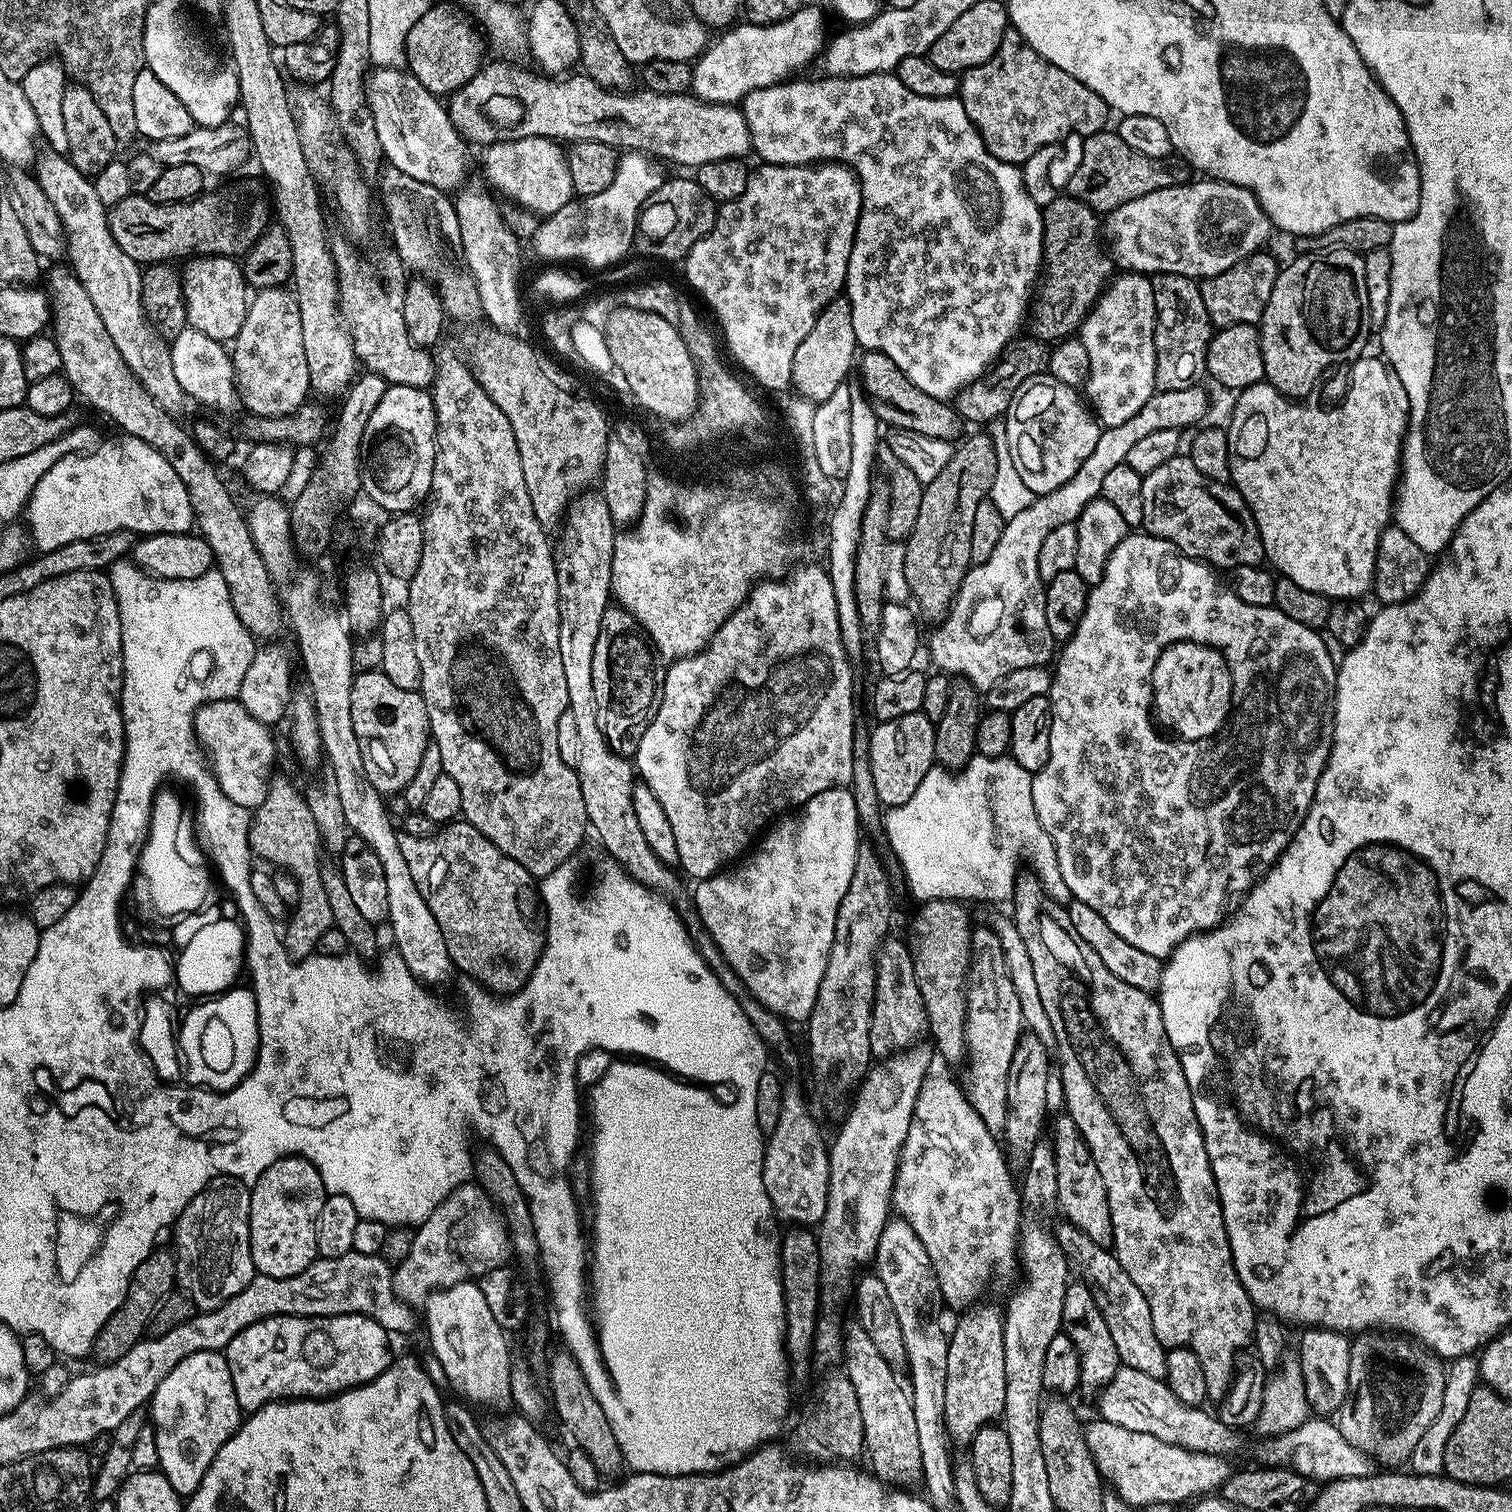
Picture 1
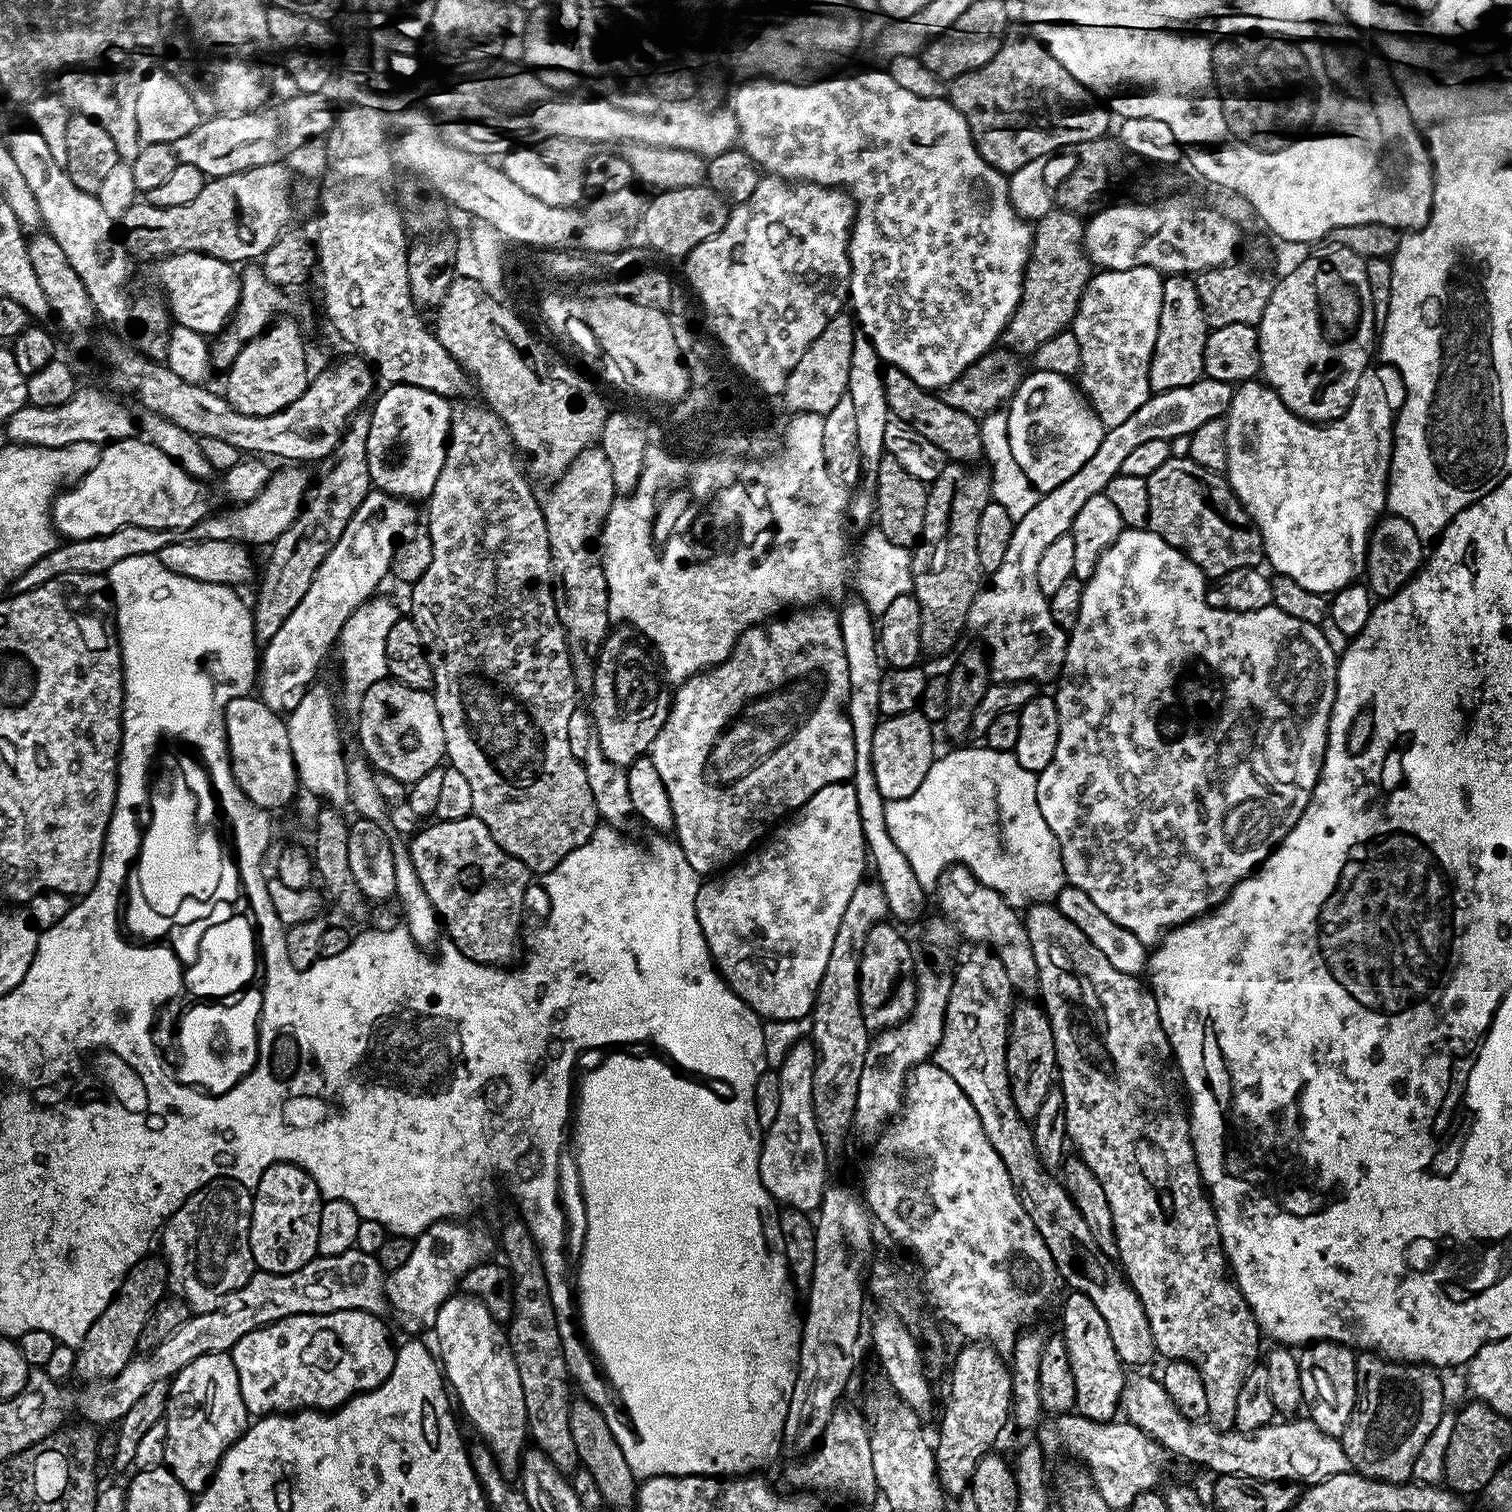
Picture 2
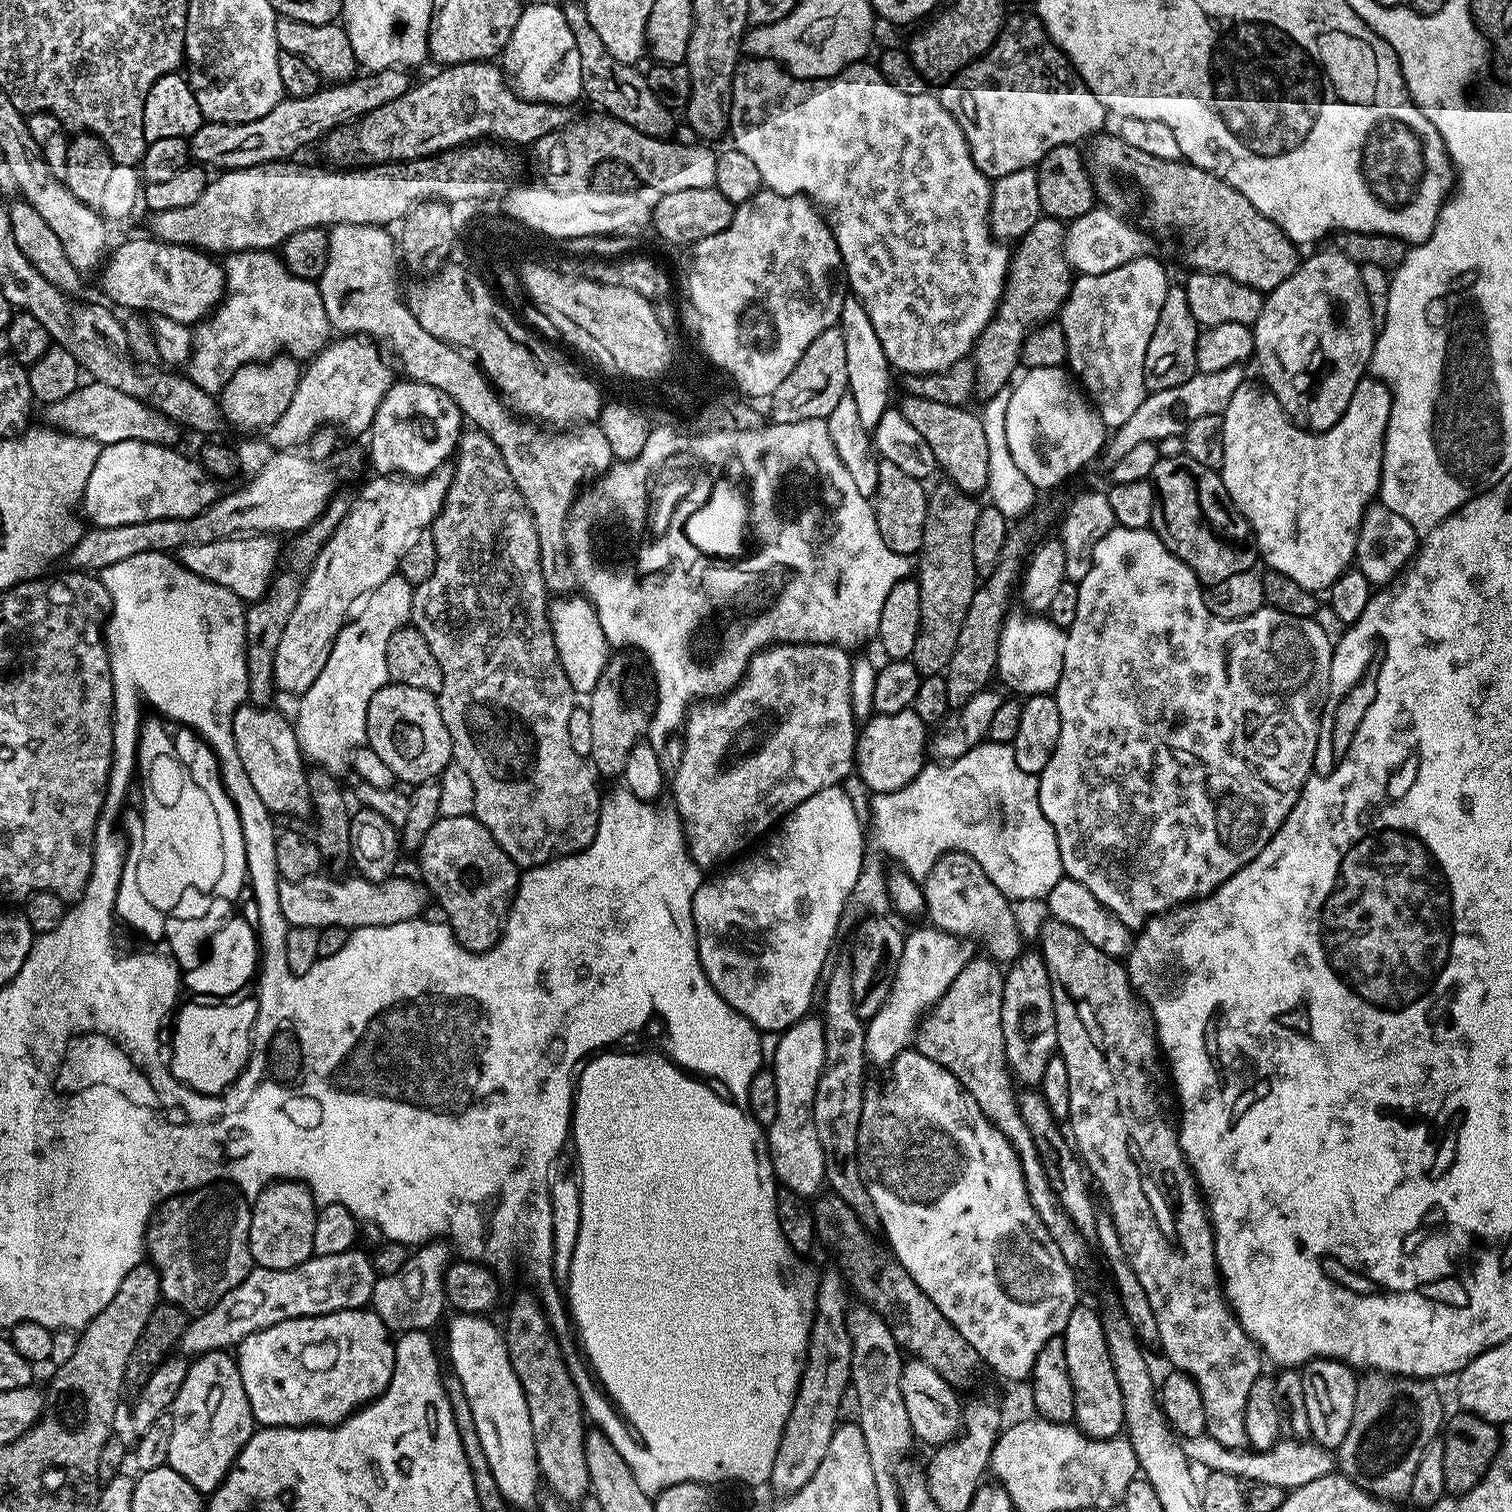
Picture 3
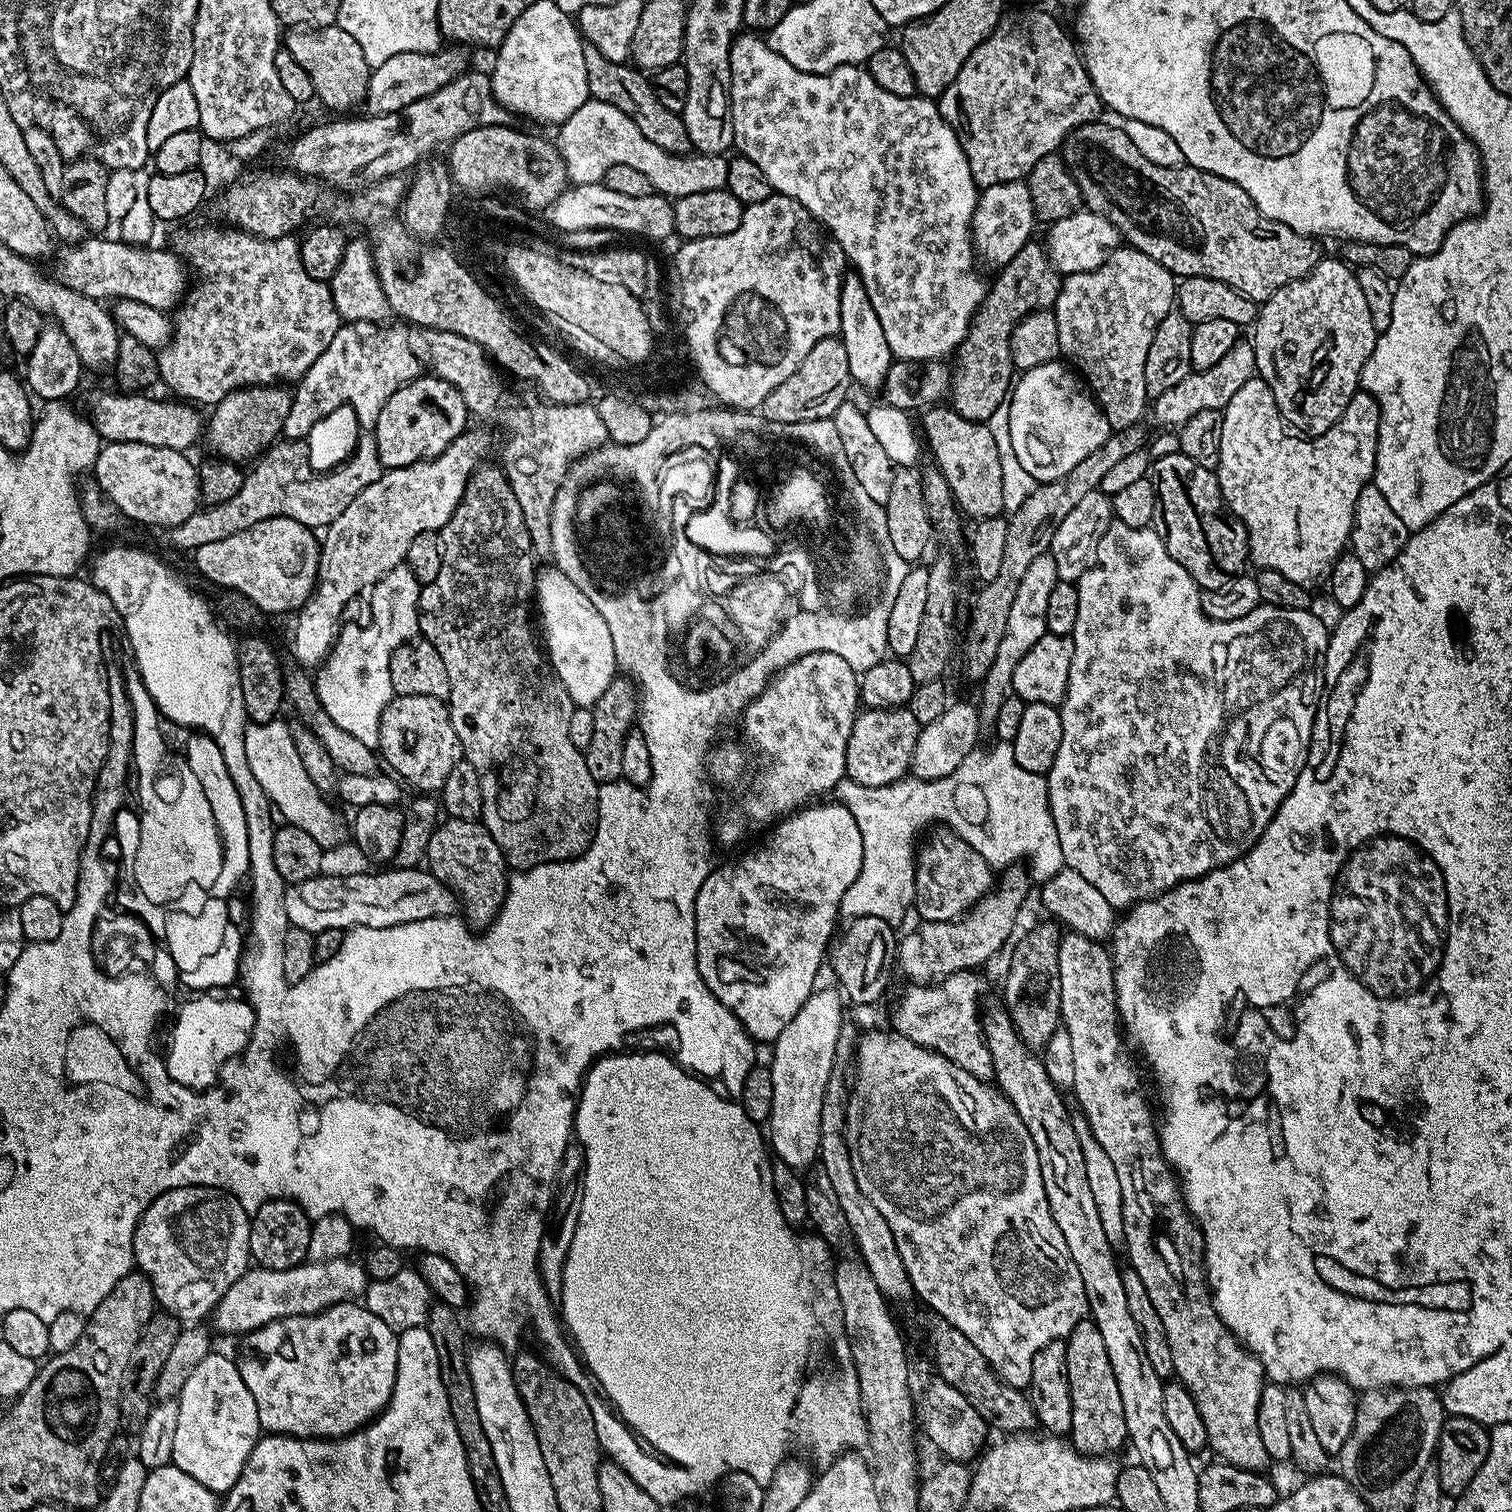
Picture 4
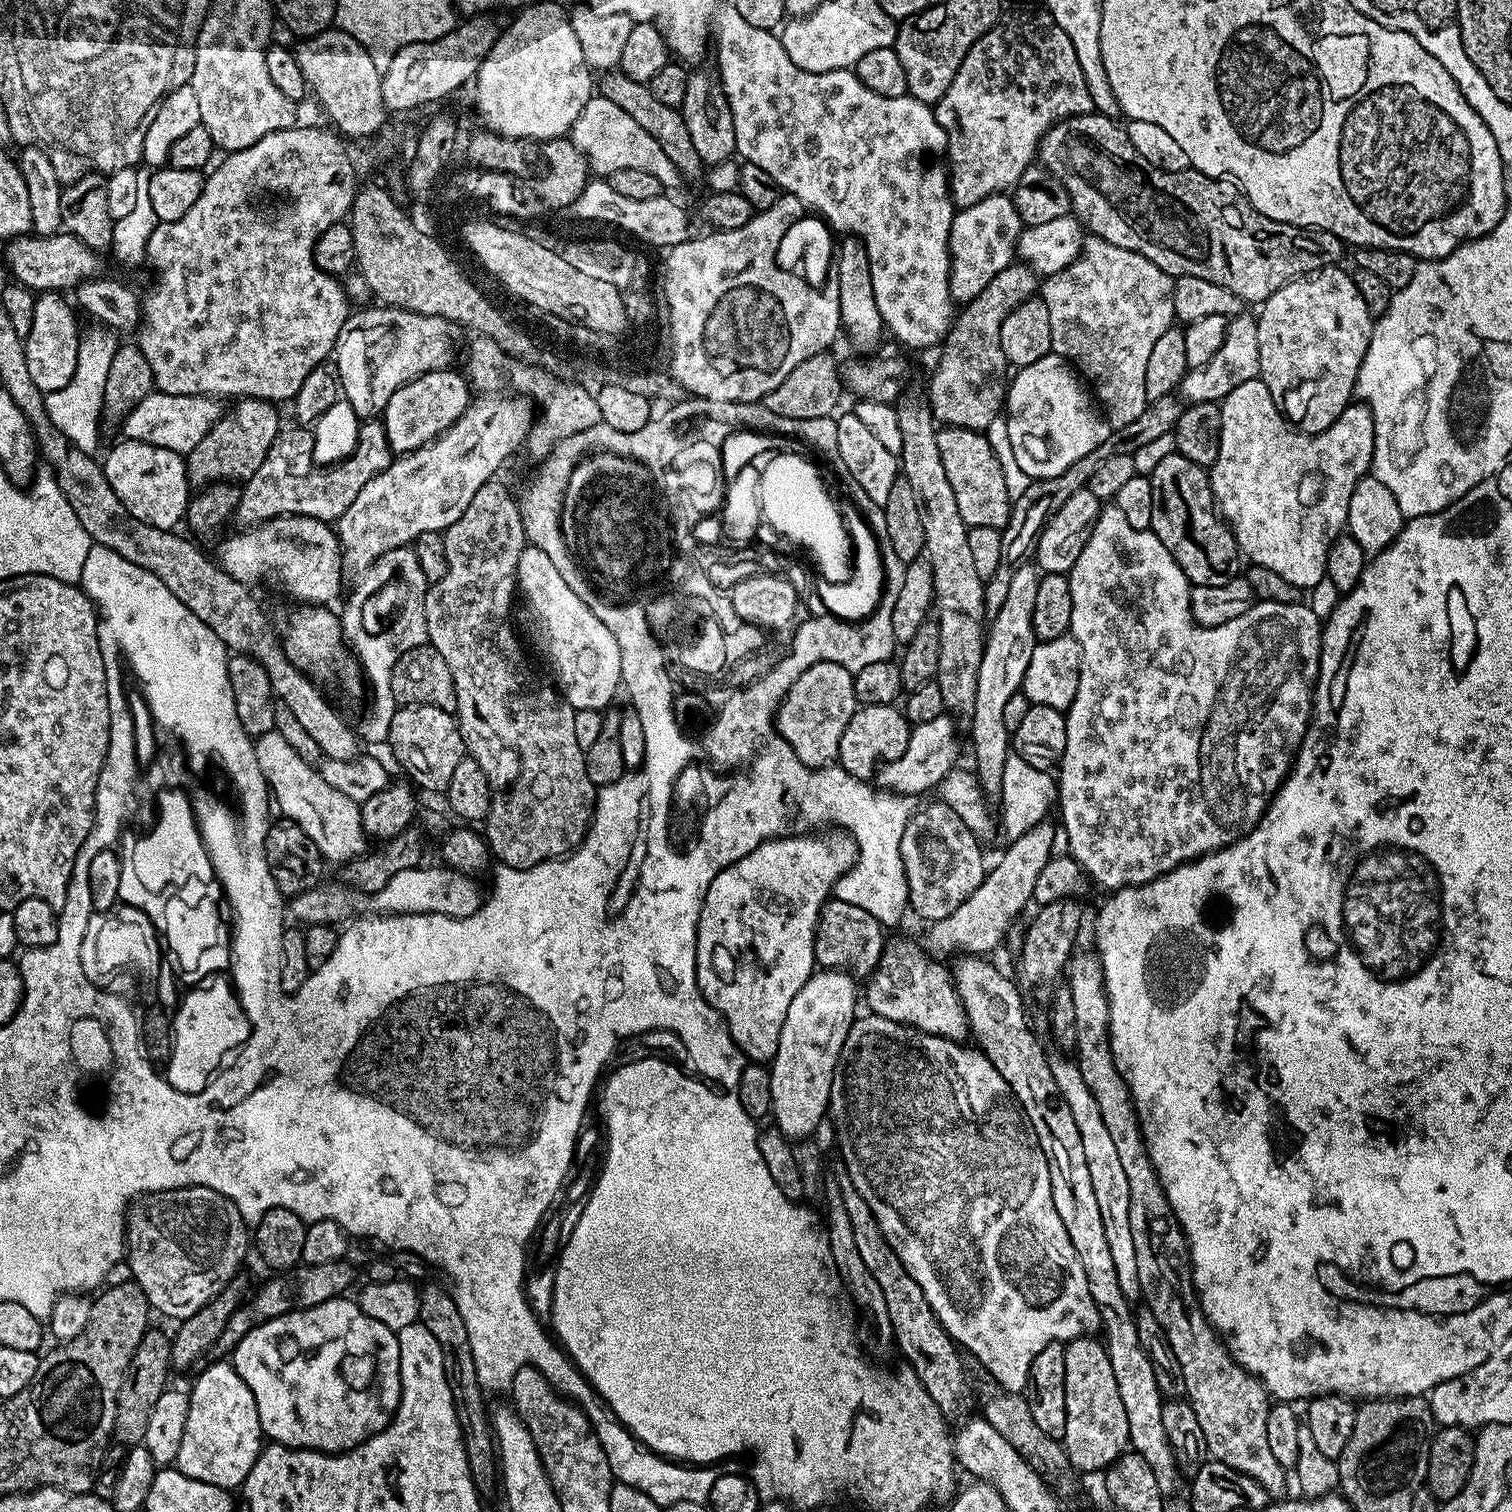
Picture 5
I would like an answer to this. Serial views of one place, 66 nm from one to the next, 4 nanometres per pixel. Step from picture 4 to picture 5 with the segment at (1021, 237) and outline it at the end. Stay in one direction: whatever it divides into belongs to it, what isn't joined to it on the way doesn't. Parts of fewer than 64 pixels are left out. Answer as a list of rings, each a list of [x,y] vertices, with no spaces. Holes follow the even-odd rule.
[[[997,194],[982,198],[982,202],[974,202],[974,206],[961,208],[953,215],[950,228],[950,242],[948,249],[952,255],[952,269],[950,270],[950,294],[957,305],[969,304],[986,286],[994,274],[1006,270],[1006,266],[1013,263],[1016,243],[1026,225],[1020,221],[1020,215],[1016,209],[1011,195]]]

